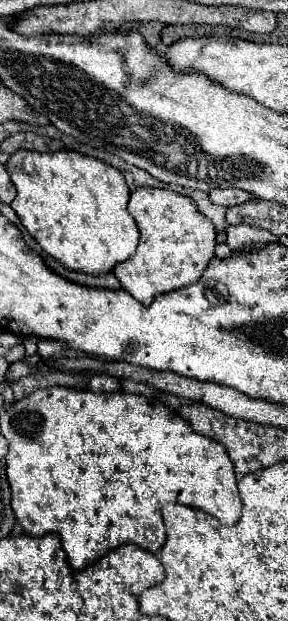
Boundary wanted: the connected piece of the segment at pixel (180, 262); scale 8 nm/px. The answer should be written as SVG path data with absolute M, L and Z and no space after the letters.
M138 187L130 195L128 213L136 220L142 235L132 259L114 269L124 291L148 307L156 295L182 289L202 277L214 257L216 231L206 217L194 211L194 205L184 195L166 189Z

